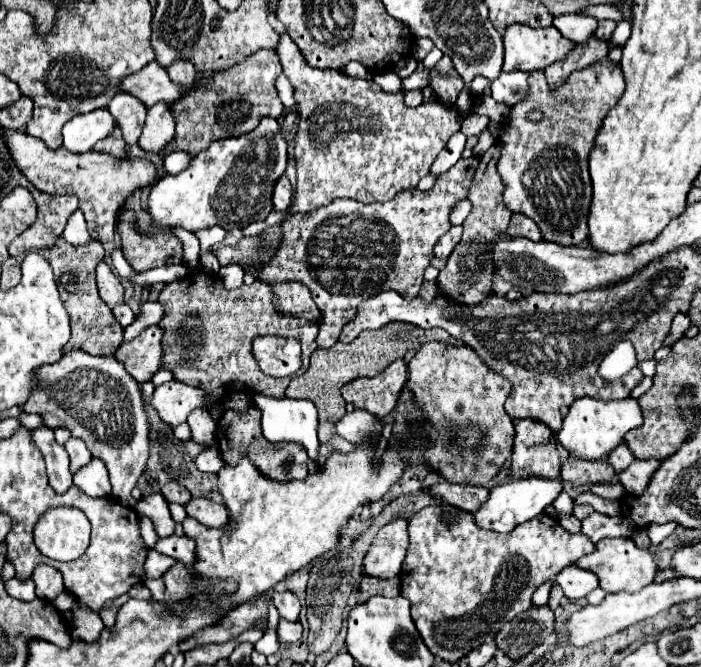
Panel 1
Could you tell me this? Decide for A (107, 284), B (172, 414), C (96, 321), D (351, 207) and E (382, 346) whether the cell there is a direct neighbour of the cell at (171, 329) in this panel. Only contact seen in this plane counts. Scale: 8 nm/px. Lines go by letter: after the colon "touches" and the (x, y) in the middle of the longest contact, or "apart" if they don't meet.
A: apart
B: touches (197, 387)
C: apart
D: touches (316, 334)
E: touches (286, 388)

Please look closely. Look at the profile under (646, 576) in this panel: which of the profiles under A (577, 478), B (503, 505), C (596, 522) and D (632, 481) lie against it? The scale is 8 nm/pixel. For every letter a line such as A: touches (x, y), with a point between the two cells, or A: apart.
A: apart
B: apart
C: touches (613, 537)
D: apart

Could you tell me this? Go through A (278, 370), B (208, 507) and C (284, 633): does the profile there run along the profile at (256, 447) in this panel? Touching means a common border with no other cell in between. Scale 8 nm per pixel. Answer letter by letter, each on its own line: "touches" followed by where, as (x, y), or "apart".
A: apart
B: apart
C: apart

